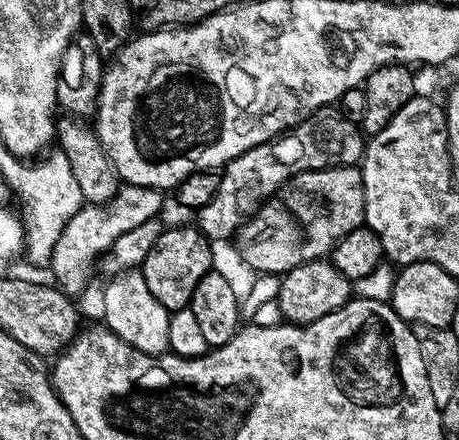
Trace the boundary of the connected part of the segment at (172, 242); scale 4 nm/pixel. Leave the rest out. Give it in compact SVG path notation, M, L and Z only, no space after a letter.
M193 224L190 225L163 228L140 266L144 283L148 283L148 291L152 291L158 302L171 311L189 306L196 291L196 283L200 283L202 276L211 272L213 266L210 265L214 261L214 253L210 250L211 238L203 235L202 230Z

